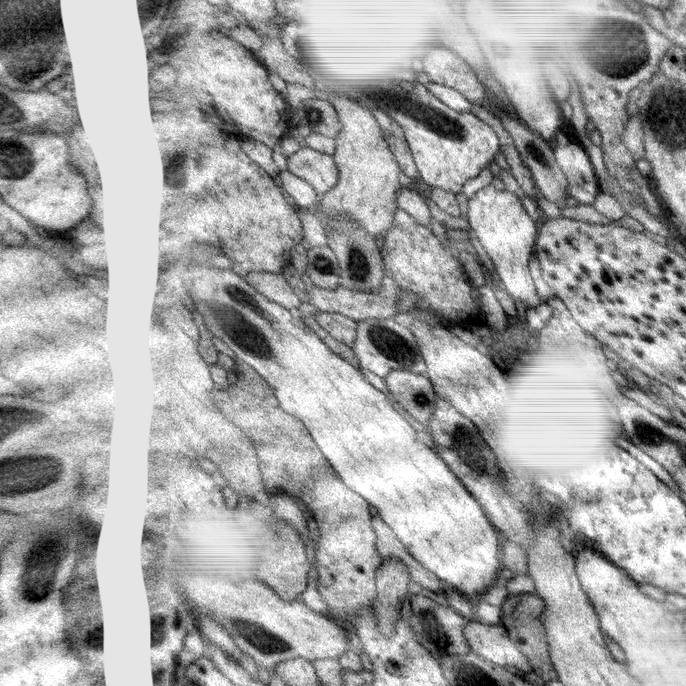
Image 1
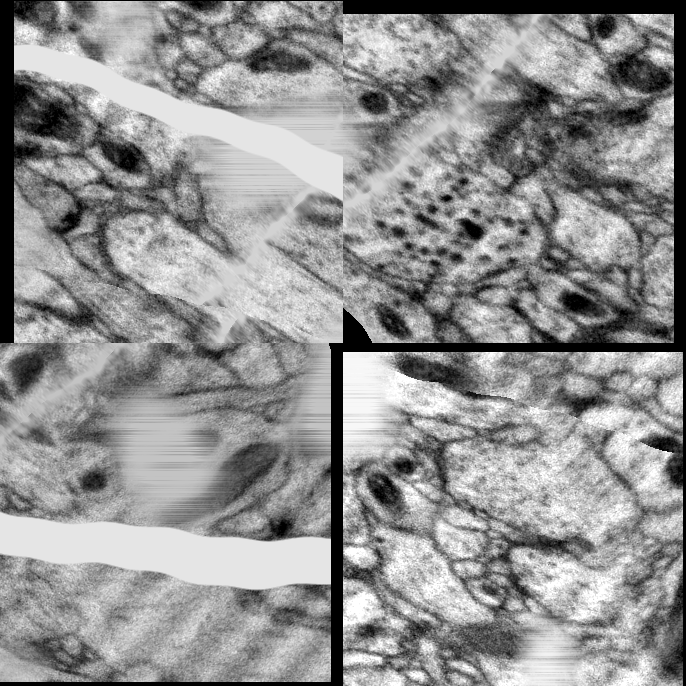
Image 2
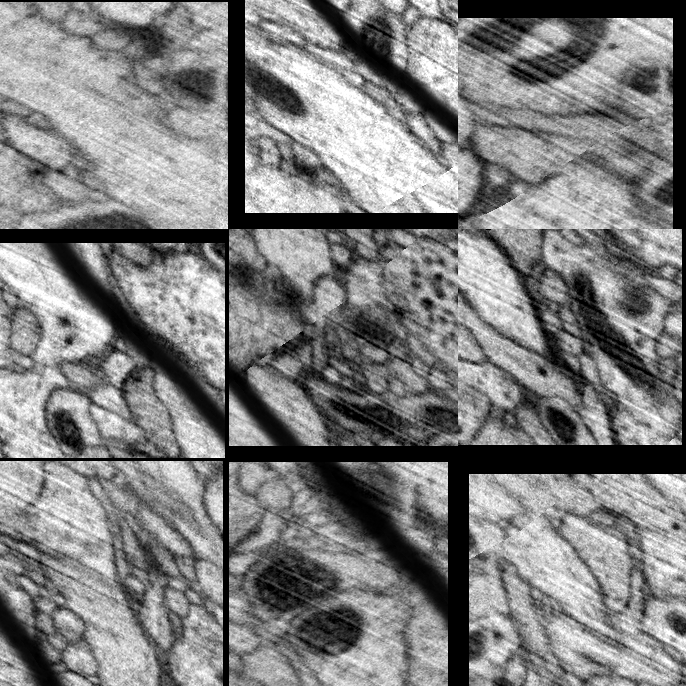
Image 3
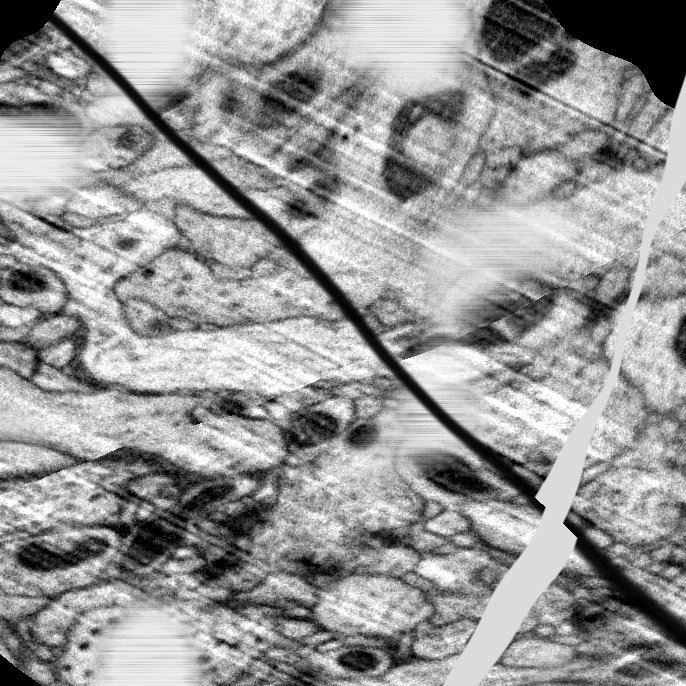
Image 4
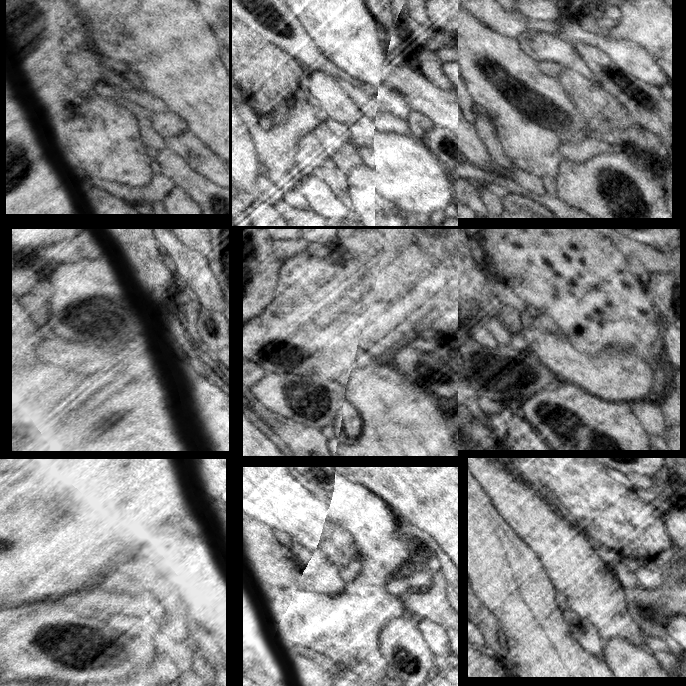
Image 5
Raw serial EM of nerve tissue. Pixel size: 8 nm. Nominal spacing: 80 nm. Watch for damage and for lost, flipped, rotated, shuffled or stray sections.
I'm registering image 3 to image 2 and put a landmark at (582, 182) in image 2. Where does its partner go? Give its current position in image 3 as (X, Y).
(282, 307)

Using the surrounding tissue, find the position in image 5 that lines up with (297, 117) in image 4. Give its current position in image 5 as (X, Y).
(88, 623)

